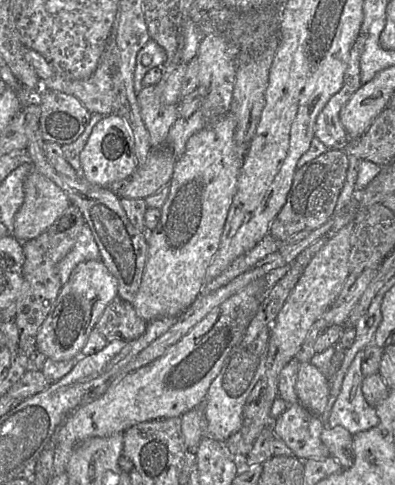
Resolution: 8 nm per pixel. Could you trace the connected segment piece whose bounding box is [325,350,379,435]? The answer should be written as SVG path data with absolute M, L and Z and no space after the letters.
M359 351L351 363L325 423L330 428L342 426L352 435L369 430L379 424L376 409L369 405L362 392L364 351Z

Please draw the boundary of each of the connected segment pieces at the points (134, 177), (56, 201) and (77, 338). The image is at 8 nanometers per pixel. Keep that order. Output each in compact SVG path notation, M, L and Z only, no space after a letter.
M169 145L153 146L142 166L127 179L105 188L119 198L145 199L169 184L175 162L176 157Z
M32 167L24 182L24 202L15 215L12 235L20 242L37 238L70 204L61 188Z
M90 260L78 264L62 286L55 303L42 323L36 347L47 358L67 361L80 357L81 349L99 321L107 305L118 296L118 281L100 260Z

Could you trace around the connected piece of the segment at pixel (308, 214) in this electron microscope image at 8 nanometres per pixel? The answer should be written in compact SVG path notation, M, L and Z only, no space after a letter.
M328 149L325 153L296 170L287 200L270 225L269 234L280 242L301 230L314 230L334 217L335 207L344 186L349 159L343 149Z

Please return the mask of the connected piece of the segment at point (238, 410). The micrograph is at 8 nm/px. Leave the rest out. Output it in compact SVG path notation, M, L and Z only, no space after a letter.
M225 367L211 382L202 410L205 420L205 435L224 442L242 428L244 423L243 407L250 395L246 390L238 397L230 397L223 388Z

